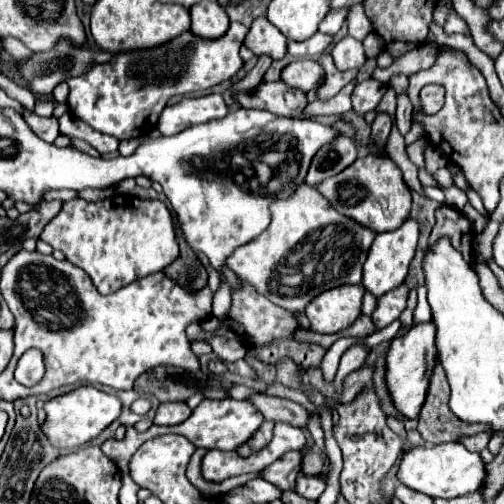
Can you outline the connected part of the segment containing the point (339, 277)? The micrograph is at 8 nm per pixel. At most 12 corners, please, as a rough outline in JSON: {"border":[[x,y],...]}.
{"border":[[300,184],[228,268],[302,312],[376,236]]}

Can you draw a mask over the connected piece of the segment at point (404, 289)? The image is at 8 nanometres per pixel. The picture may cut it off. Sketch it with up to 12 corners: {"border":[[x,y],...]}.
{"border":[[396,286],[378,298],[372,320],[382,330],[406,308],[410,288]]}

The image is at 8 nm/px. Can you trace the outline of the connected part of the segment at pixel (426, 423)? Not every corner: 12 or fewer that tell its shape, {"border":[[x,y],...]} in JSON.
{"border":[[432,374],[418,432],[428,444],[456,442],[486,426],[462,424],[448,408],[448,380]]}

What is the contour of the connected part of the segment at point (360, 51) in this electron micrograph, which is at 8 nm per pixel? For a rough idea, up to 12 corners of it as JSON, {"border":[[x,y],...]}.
{"border":[[346,36],[332,48],[338,70],[360,70],[362,42]]}

